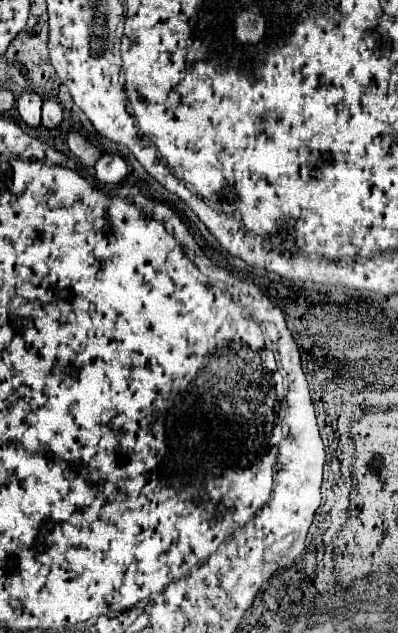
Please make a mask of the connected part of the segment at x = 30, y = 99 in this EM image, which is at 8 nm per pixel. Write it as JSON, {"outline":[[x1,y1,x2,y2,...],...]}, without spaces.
{"outline":[[22,93,16,101,18,113,30,127,40,127,40,111,42,111,42,99,36,93]]}

